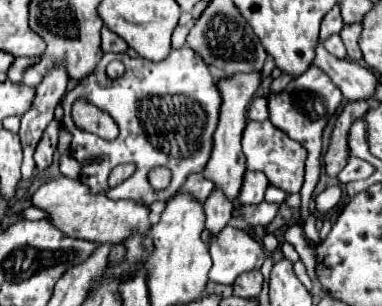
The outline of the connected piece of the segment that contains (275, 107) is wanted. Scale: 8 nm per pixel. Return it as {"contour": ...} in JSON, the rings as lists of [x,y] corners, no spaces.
{"contour":[[[317,65],[309,67],[307,73],[295,77],[289,81],[289,85],[277,93],[277,95],[269,95],[269,119],[275,127],[279,127],[281,131],[285,131],[293,141],[301,143],[309,157],[305,163],[305,183],[301,189],[301,219],[299,224],[302,228],[305,226],[305,220],[309,216],[309,201],[311,201],[311,193],[319,181],[321,175],[321,151],[323,151],[323,129],[327,125],[327,121],[337,113],[341,101],[343,101],[343,93],[341,89],[327,77],[327,73],[323,73],[323,69],[319,69]]]}

